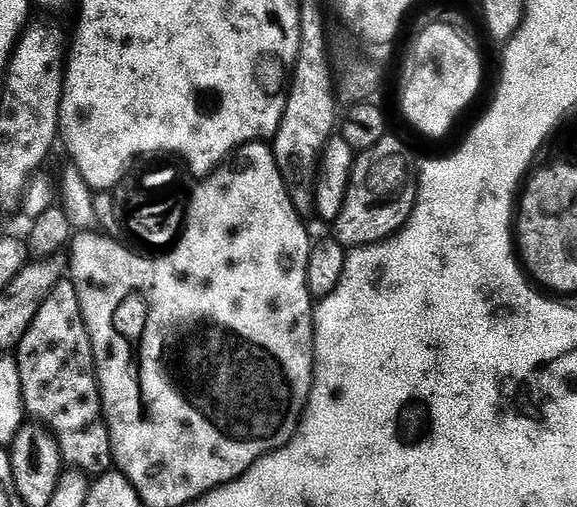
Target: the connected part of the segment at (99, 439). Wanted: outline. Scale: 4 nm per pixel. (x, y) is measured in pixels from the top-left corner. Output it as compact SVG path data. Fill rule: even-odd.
M63 279L36 312L25 335L16 346L16 360L22 384L22 404L38 425L45 427L58 442L63 462L71 470L97 479L111 472L114 460L114 444L110 441L110 427L106 422L98 370L94 359L96 342L91 326L82 314L82 304L73 280Z

